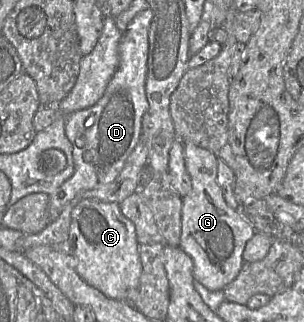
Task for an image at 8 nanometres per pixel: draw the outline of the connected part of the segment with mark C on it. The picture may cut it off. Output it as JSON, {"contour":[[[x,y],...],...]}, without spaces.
{"contour":[[[94,199],[79,201],[71,212],[69,240],[77,259],[76,271],[89,285],[107,297],[134,304],[137,299],[142,264],[135,225],[114,202]]]}

